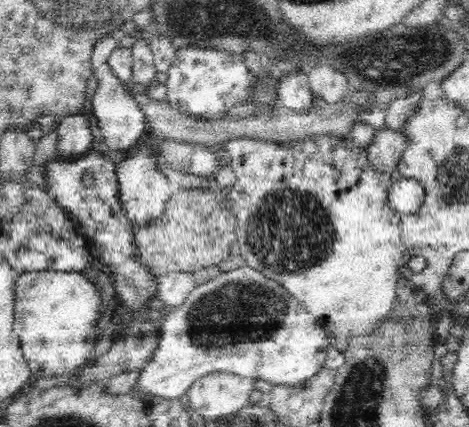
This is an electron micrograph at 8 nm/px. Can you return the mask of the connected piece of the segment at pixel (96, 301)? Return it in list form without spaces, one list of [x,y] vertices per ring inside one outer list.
[[[29,271],[20,273],[14,285],[15,323],[32,380],[48,378],[82,367],[97,342],[101,296],[80,271]]]

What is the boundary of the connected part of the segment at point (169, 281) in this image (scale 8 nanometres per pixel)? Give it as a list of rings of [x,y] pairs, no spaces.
[[[169,272],[160,277],[157,286],[157,298],[165,307],[175,308],[180,306],[188,295],[196,288],[196,279],[190,272]]]

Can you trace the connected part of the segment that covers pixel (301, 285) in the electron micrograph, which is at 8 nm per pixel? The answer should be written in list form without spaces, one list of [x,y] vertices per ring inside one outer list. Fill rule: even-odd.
[[[316,134],[316,136],[290,140],[290,142],[274,142],[273,140],[238,136],[238,138],[224,140],[219,144],[230,155],[230,165],[236,177],[229,196],[232,198],[238,216],[237,243],[240,246],[240,258],[245,261],[245,265],[262,272],[267,278],[284,286],[292,296],[299,298],[307,311],[311,312],[318,319],[319,324],[324,326],[328,336],[330,334],[332,336],[334,334],[370,334],[390,314],[390,310],[393,308],[392,304],[396,302],[398,283],[403,277],[401,272],[404,256],[401,236],[401,218],[403,216],[390,207],[390,199],[388,199],[389,190],[398,176],[395,173],[378,171],[369,161],[367,147],[355,144],[349,135]]]

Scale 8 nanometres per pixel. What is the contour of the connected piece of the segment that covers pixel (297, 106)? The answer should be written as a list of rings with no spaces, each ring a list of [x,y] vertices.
[[[298,71],[282,77],[278,87],[283,106],[297,111],[307,111],[312,106],[315,94],[310,86],[307,72]]]

